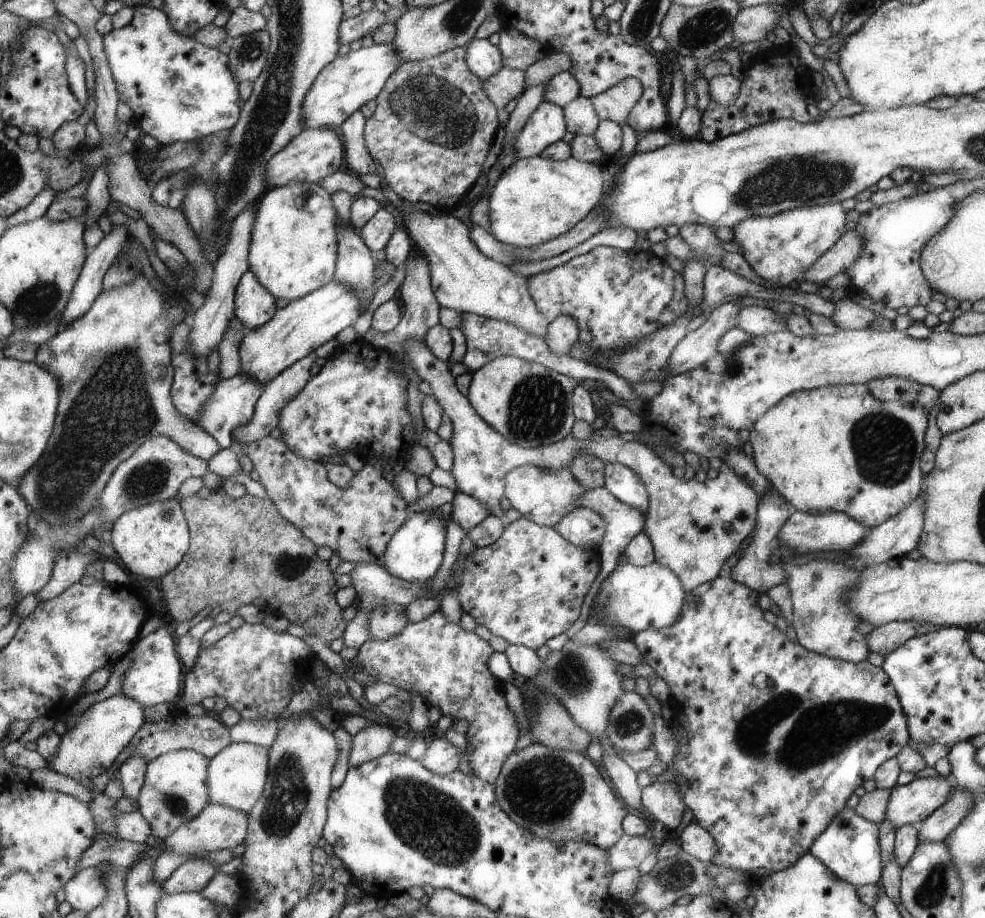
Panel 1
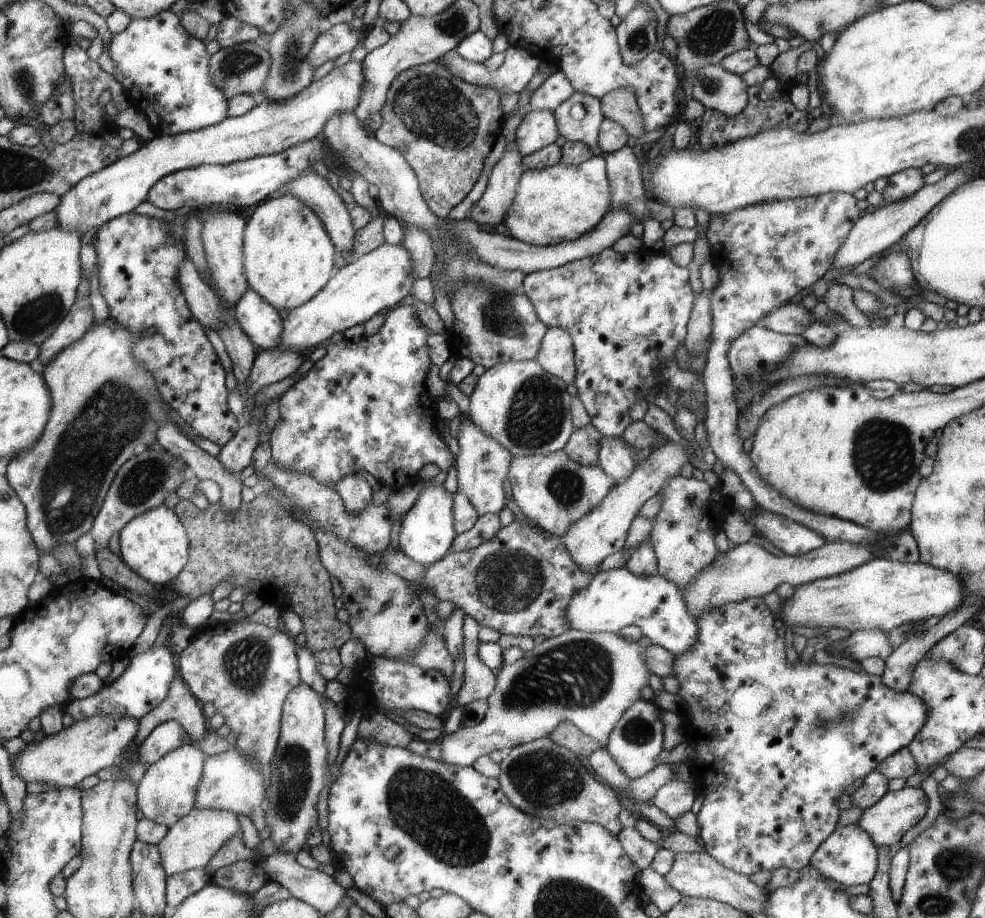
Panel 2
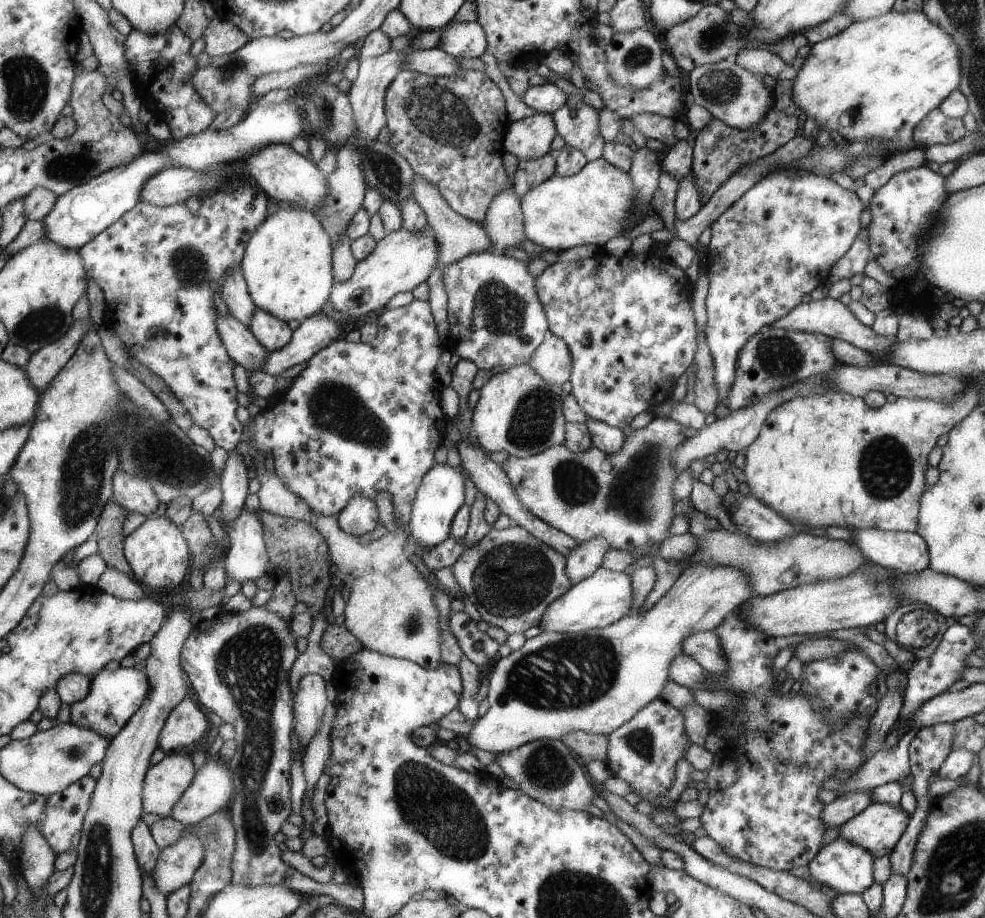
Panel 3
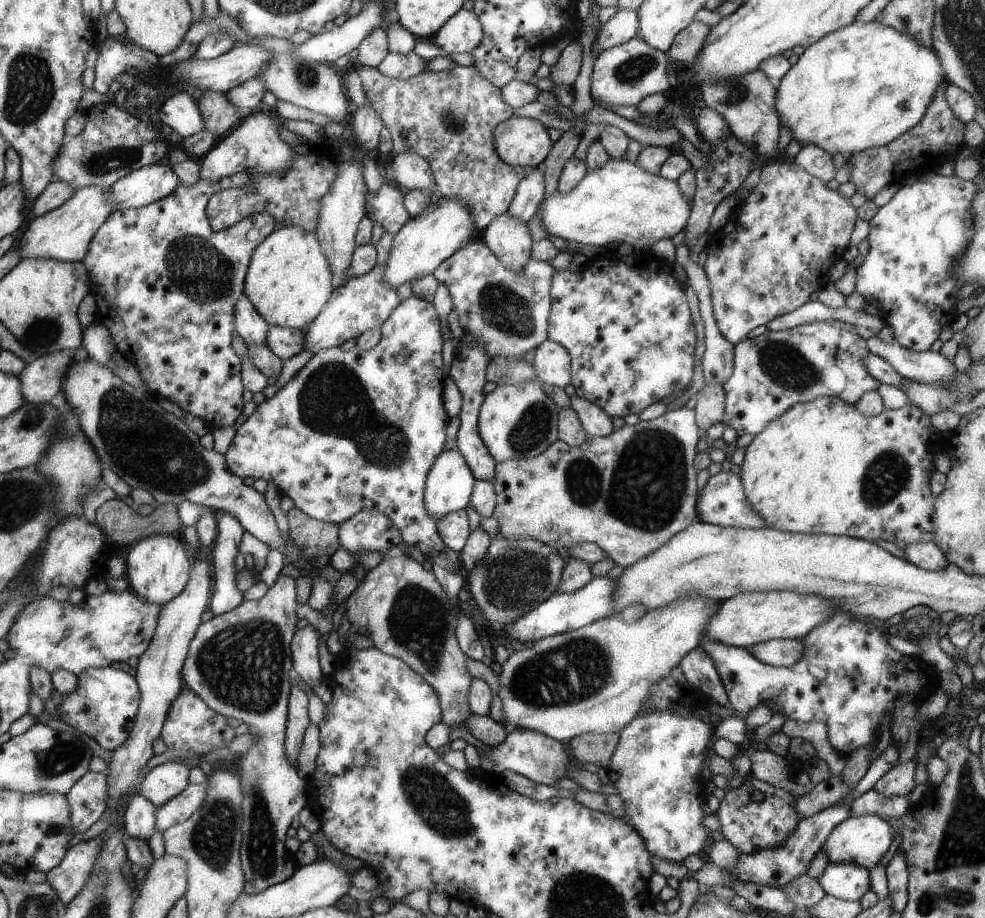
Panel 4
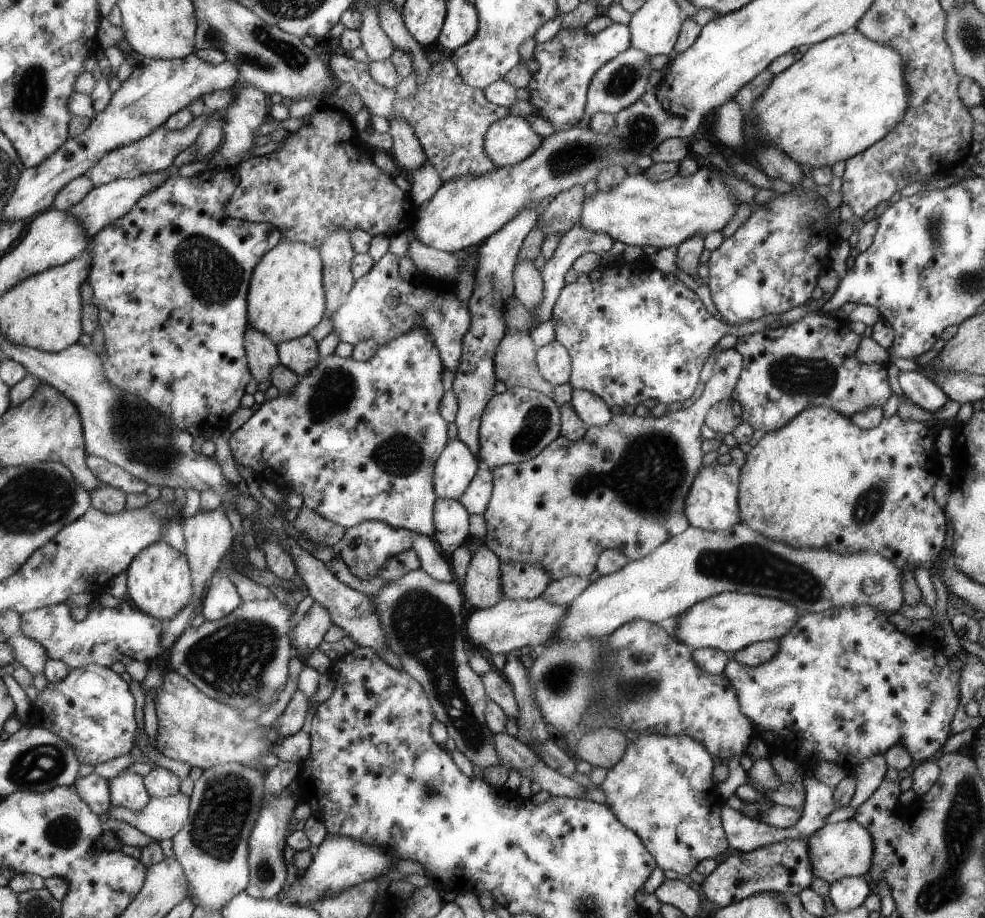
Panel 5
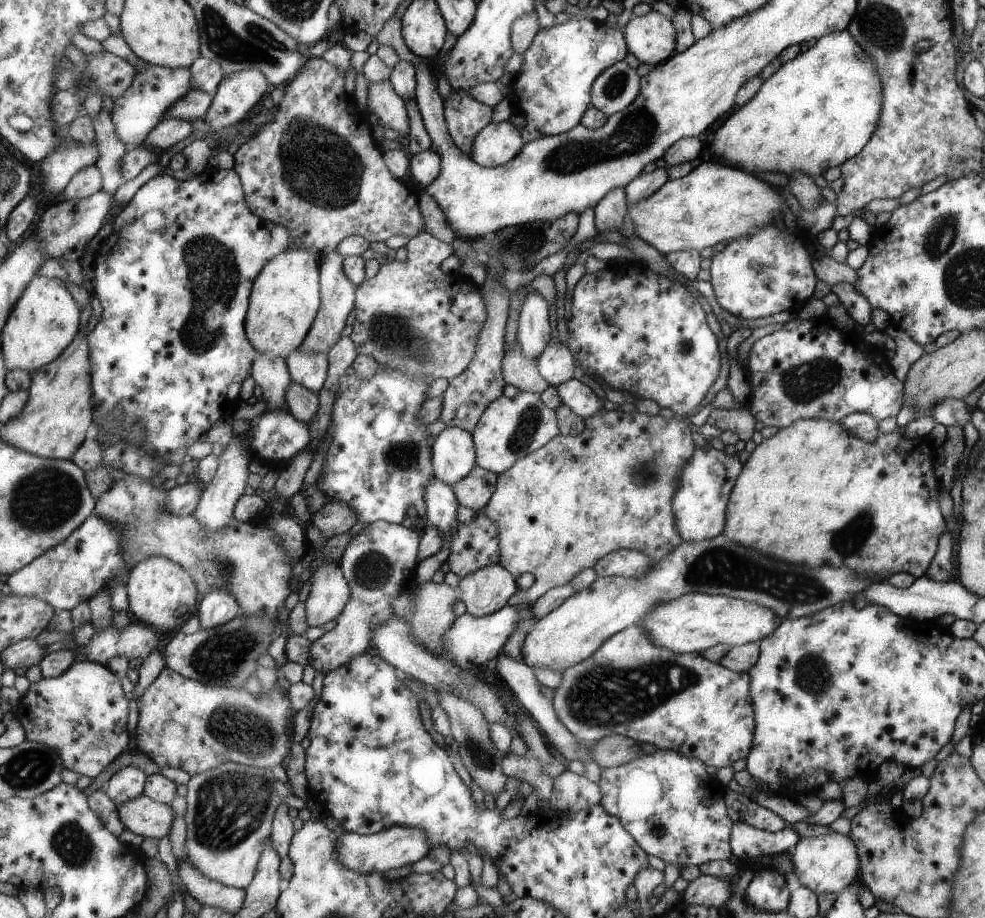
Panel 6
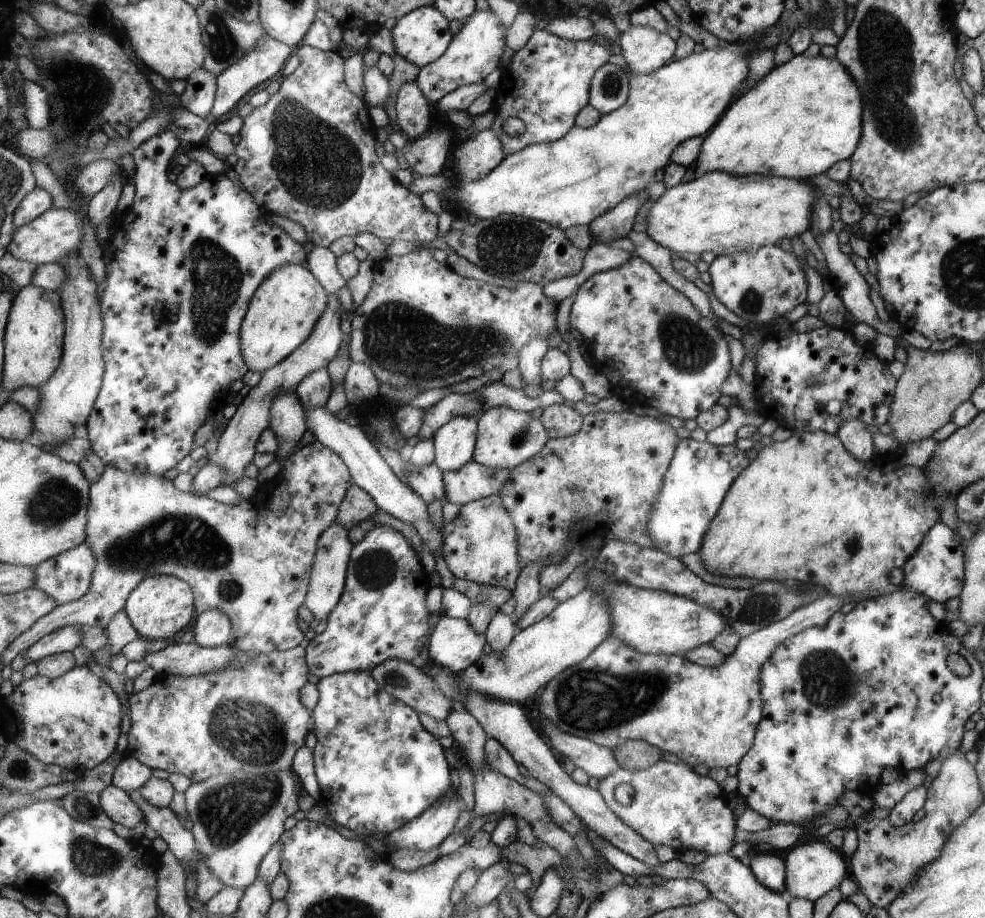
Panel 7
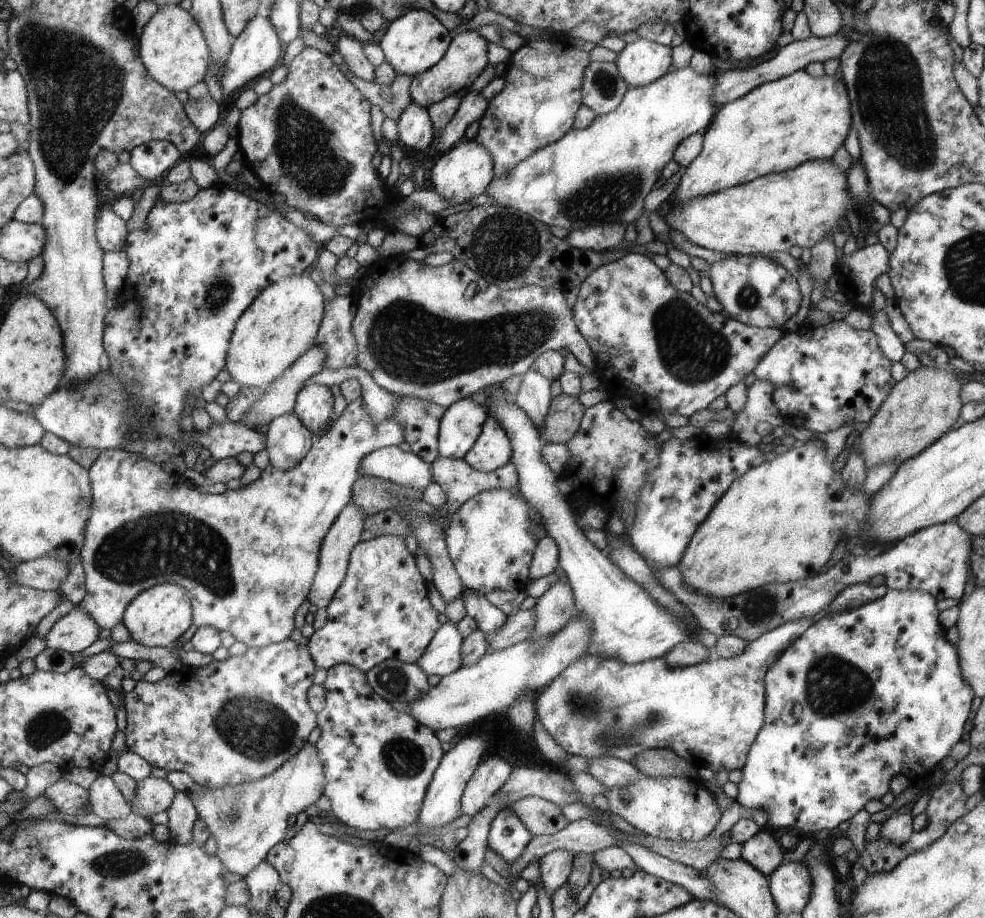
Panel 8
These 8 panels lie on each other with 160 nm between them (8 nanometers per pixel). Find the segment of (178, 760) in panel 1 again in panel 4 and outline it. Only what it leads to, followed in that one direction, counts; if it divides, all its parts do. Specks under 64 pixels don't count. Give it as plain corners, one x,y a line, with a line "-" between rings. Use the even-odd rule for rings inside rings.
176,761
156,766
143,779
140,794
151,800
159,810
163,808
163,804
189,787
189,774
191,769

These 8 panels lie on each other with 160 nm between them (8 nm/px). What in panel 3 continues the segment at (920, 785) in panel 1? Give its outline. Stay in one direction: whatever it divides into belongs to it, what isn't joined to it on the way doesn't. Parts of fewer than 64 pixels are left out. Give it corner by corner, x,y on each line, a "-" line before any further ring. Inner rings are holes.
871,802
856,816
839,827
838,838
865,848
871,856
890,854
897,838
908,827
909,815
897,806
885,802

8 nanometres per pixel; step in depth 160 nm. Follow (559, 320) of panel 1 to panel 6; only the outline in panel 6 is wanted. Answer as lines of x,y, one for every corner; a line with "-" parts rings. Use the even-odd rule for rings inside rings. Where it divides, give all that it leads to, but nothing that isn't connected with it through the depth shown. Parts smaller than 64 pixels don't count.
562,343
546,346
536,358
539,374
553,387
577,375
574,358

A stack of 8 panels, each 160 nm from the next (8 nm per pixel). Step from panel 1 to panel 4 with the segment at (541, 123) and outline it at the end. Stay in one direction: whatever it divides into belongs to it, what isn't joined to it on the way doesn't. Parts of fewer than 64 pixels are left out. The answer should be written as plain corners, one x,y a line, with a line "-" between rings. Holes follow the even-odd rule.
513,116
495,130
497,153
512,166
540,166
552,149
547,131
537,120

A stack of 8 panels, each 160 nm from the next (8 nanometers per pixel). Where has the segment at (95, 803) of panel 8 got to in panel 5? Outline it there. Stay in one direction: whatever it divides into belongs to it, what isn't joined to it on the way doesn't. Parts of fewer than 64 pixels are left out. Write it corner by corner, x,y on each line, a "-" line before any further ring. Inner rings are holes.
177,793
168,797
152,797
139,812
113,807
109,819
127,821
157,841
170,840
183,828
190,815
191,797

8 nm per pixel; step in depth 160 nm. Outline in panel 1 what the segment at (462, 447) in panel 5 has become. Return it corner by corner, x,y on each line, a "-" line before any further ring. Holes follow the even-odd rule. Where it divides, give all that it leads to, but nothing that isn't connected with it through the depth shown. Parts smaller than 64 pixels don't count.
422,511
411,514
406,524
399,530
385,550
383,566
397,578
407,582
425,582
431,580
443,562
447,542
447,522
442,520
439,512

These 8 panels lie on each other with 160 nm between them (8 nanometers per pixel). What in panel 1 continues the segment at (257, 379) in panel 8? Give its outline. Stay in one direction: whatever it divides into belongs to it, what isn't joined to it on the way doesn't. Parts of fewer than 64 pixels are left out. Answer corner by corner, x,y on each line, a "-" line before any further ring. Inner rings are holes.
295,180
286,186
269,188
261,197
255,228
253,228
250,264
253,272
257,272
261,283
265,284
276,298
286,298
290,302
297,301
327,286
336,276
339,217
331,195
321,184

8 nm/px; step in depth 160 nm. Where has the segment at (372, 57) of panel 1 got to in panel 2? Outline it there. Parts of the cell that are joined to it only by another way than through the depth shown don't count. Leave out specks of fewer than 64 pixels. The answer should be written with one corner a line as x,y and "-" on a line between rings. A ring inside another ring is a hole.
348,61
343,66
333,68
305,91
285,102
273,104
271,100
260,99
258,106
248,114
228,117
221,124
175,136
157,134
154,140
134,154
113,162
73,186
57,206
58,226
83,236
91,228
99,228
119,216
131,213
141,202
148,201
153,186
169,174
205,164
227,165
237,160
270,156
299,142
322,136
323,128
333,116
355,114
355,108
361,104
365,90
363,61

